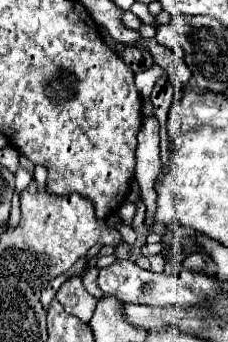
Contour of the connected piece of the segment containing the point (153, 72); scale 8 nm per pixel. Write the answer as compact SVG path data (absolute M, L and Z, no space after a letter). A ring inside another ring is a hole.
M156 66L135 74L135 85L143 99L150 98L156 81L165 75L167 74L162 74L162 68L156 68Z

